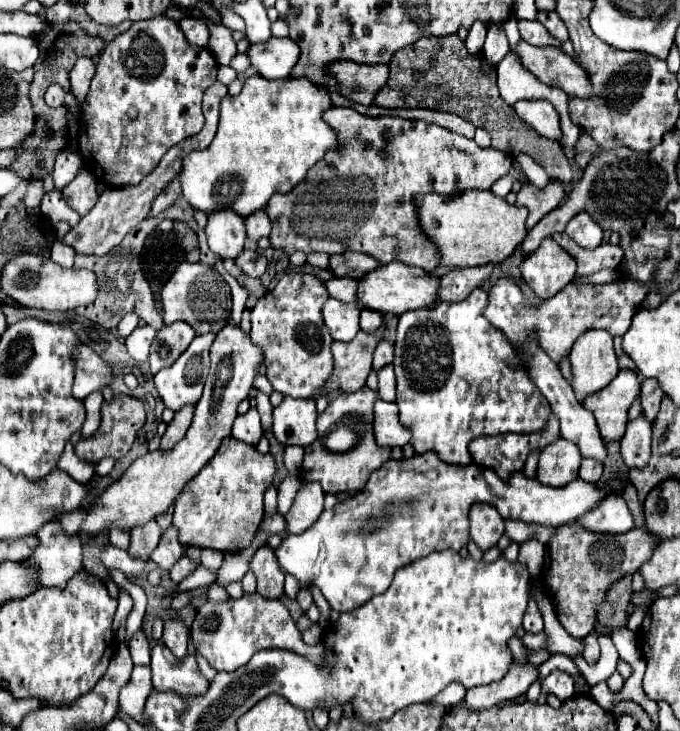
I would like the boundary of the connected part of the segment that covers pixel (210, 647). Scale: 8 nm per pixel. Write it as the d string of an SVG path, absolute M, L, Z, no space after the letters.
M244 594L238 600L228 600L222 604L206 600L198 608L190 636L198 654L202 654L218 672L238 670L264 648L294 650L310 662L320 662L320 658L324 658L324 646L308 646L302 642L302 634L292 622L286 606L280 600L266 600L260 594Z

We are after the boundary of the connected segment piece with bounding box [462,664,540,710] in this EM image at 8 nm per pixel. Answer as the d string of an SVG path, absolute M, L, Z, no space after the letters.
M512 664L508 674L500 682L492 682L486 686L476 686L466 692L462 704L478 710L478 708L492 708L496 704L516 700L528 692L532 682L540 676L538 666L534 664Z

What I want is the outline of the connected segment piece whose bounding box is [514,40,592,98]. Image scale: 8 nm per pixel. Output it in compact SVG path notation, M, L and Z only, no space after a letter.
M520 40L514 48L522 66L530 70L540 82L548 86L556 86L566 94L576 94L580 98L588 98L592 94L592 84L586 72L560 48L536 48L528 42Z

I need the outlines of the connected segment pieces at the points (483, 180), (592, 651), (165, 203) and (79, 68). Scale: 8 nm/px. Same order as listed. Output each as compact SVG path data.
M328 108L322 114L324 122L338 134L338 150L330 150L328 154L324 154L324 158L318 162L318 166L312 166L312 170L308 170L304 184L300 182L296 188L292 188L288 194L274 194L268 202L268 206L264 208L272 220L272 232L270 232L270 246L282 250L284 254L292 254L296 250L310 254L310 252L324 252L324 254L344 254L348 250L356 250L356 252L364 252L370 254L372 258L376 258L380 264L388 264L392 260L400 260L408 266L418 266L426 272L434 272L434 268L440 264L440 252L436 250L436 244L424 234L424 230L420 230L420 220L416 218L416 200L424 194L458 194L462 190L470 190L470 188L482 188L482 190L490 190L492 184L496 180L500 180L502 176L508 174L508 170L512 168L512 158L496 148L480 148L474 140L468 140L456 132L450 132L442 126L436 124L426 124L426 122L416 122L416 120L404 120L404 118L394 118L394 116L378 116L378 118L370 118L364 114L358 114L352 108Z
M590 632L586 638L582 638L582 646L584 646L582 656L588 660L588 664L596 662L596 660L592 660L592 658L598 658L600 656L600 644L598 644L596 632Z
M178 176L168 184L168 188L152 202L152 208L150 208L150 216L158 216L160 212L164 212L166 208L170 208L178 198L182 198L182 192L180 192L180 180Z
M78 58L78 62L74 64L70 72L70 84L78 102L84 102L90 88L90 80L94 78L94 72L96 72L96 66L92 58Z

